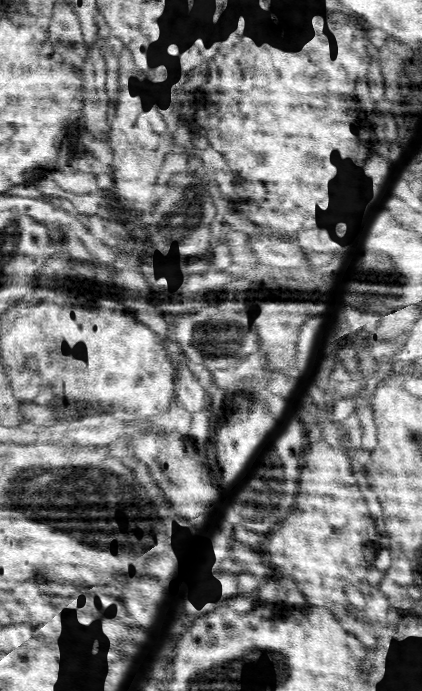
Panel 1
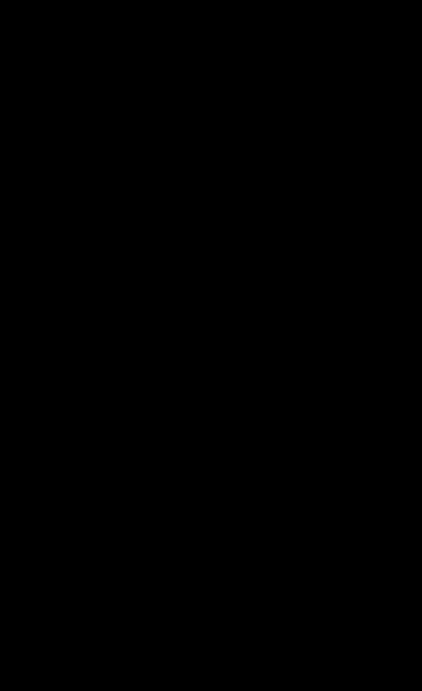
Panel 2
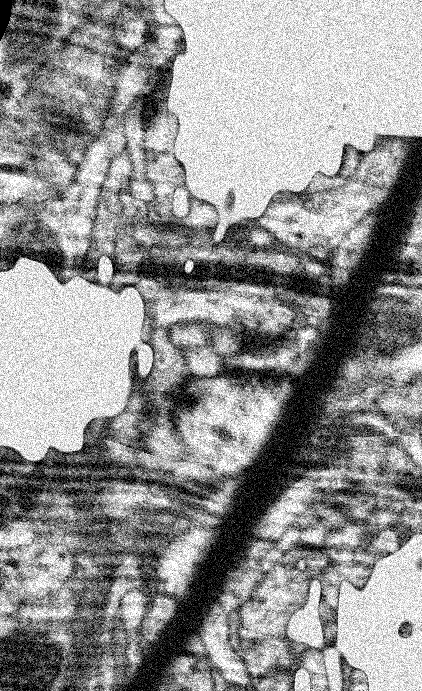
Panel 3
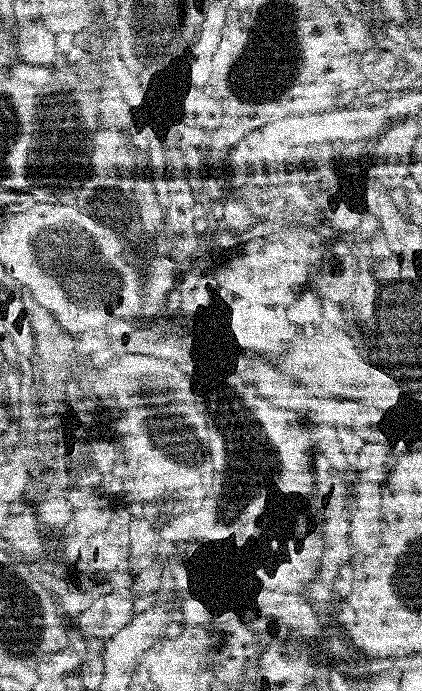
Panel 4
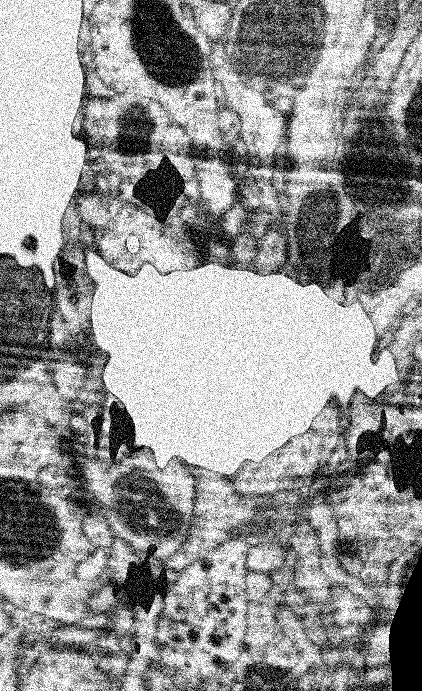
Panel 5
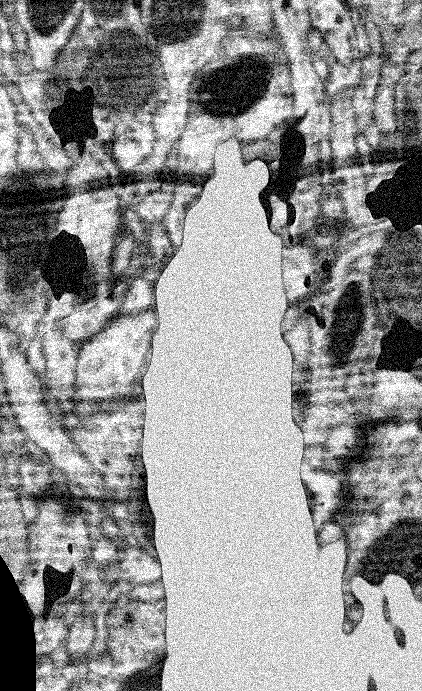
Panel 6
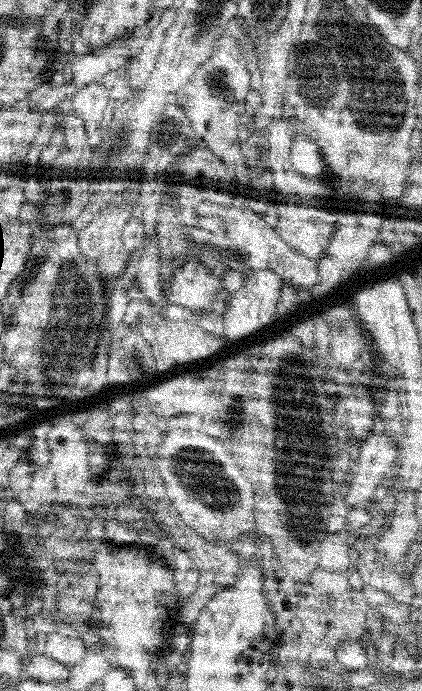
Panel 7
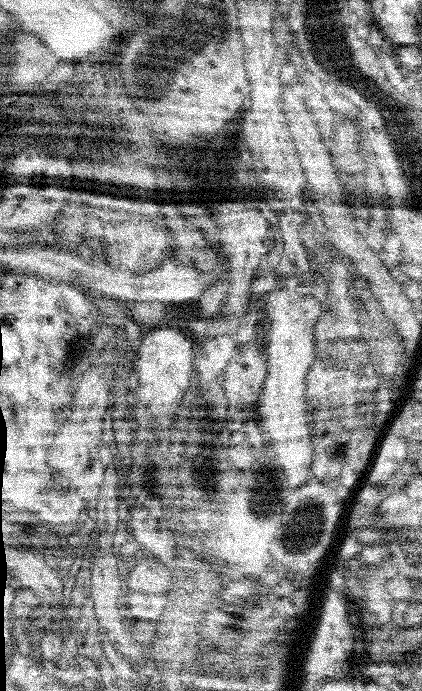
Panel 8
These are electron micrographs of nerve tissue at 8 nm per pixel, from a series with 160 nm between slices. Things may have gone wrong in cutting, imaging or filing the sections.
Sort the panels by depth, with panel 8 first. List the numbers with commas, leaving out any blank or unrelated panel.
8, 7, 6, 5, 4, 3, 1

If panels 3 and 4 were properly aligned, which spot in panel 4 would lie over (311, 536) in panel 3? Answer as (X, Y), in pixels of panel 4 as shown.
(98, 477)

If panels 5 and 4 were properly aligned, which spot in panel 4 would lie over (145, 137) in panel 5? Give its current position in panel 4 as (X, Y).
(275, 155)

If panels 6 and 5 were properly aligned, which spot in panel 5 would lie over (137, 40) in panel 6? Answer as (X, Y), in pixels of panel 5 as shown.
(250, 0)

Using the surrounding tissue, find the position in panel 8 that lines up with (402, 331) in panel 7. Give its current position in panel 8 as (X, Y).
(104, 370)

